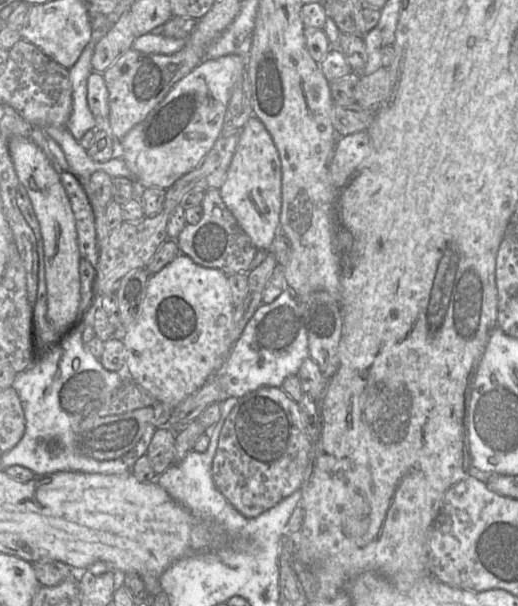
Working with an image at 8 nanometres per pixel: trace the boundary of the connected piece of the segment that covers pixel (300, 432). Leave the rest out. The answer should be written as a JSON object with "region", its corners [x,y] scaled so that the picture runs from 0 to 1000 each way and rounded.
{"region":[[[504,639],[461,657],[434,693],[411,757],[413,797],[467,850],[496,853],[581,807],[602,733],[575,665],[542,639]]]}

